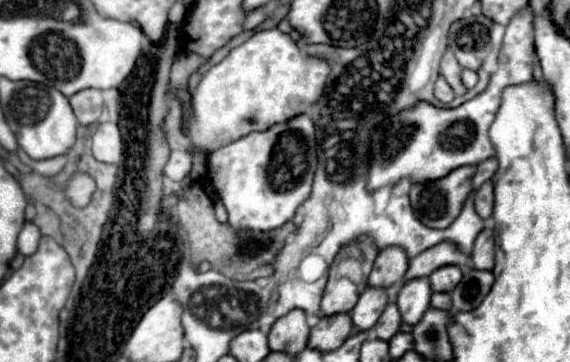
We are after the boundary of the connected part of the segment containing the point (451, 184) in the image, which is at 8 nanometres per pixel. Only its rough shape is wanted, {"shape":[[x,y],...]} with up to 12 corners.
{"shape":[[477,166],[409,190],[415,216],[447,228],[473,192]]}

